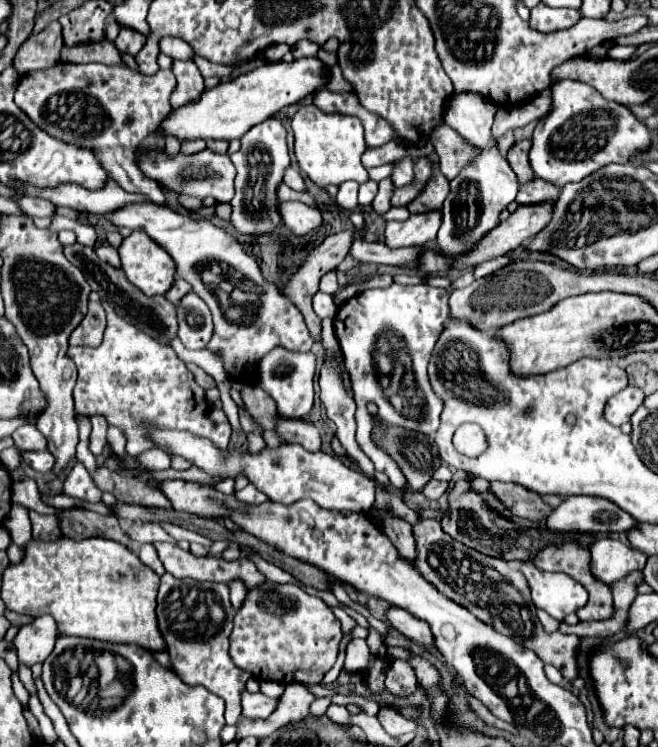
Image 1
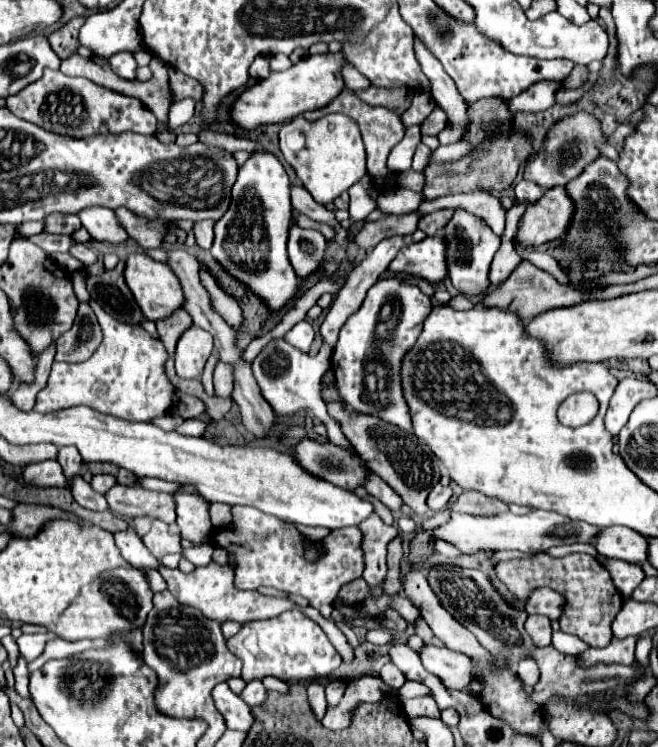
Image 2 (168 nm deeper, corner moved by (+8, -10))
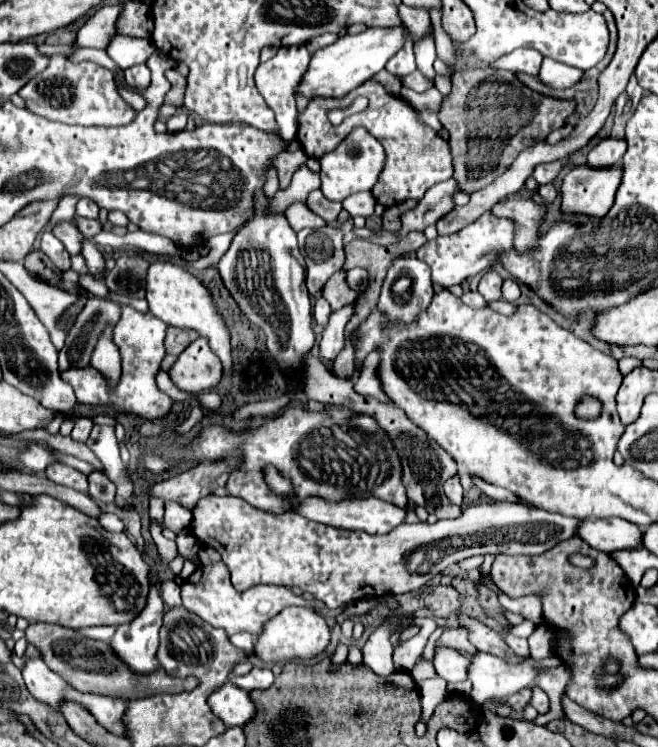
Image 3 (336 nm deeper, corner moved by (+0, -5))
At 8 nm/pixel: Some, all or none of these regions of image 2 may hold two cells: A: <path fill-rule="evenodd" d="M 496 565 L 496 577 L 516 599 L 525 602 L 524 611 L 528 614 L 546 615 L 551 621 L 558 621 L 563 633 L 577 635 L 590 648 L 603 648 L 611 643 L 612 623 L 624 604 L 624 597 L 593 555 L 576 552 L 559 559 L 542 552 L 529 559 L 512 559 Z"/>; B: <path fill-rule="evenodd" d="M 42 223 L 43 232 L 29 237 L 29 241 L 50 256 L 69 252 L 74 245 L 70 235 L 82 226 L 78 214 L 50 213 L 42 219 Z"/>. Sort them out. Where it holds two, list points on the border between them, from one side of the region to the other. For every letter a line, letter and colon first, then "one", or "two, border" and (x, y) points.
A: two, border (525, 602), (528, 594), (540, 586), (559, 591), (565, 604), (558, 621)
B: two, border (43, 232), (56, 233), (69, 235)

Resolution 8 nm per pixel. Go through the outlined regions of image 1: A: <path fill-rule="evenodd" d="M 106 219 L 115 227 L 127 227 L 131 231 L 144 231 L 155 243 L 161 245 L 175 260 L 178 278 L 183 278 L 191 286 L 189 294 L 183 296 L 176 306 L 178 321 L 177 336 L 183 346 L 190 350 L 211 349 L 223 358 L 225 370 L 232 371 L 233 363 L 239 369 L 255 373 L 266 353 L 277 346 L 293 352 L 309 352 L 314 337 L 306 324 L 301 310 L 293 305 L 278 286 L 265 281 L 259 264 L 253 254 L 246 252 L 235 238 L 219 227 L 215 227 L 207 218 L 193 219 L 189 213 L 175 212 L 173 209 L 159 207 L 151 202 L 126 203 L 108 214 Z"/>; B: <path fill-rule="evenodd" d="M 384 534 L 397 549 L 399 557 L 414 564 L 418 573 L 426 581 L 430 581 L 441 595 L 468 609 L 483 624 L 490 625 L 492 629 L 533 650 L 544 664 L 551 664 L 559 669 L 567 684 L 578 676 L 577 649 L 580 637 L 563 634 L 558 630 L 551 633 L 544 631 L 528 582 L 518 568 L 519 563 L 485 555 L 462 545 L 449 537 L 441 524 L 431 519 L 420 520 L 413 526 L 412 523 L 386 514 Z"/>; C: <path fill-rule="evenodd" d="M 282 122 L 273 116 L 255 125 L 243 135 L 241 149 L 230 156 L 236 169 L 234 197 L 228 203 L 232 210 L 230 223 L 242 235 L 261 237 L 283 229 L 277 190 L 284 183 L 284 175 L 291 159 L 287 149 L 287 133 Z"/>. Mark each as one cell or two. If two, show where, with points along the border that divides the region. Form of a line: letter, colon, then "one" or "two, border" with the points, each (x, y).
A: two, border (191, 290), (204, 302), (211, 313), (213, 331), (212, 337), (205, 345), (206, 348)
B: two, border (414, 526), (412, 533), (417, 552), (414, 564)
C: one

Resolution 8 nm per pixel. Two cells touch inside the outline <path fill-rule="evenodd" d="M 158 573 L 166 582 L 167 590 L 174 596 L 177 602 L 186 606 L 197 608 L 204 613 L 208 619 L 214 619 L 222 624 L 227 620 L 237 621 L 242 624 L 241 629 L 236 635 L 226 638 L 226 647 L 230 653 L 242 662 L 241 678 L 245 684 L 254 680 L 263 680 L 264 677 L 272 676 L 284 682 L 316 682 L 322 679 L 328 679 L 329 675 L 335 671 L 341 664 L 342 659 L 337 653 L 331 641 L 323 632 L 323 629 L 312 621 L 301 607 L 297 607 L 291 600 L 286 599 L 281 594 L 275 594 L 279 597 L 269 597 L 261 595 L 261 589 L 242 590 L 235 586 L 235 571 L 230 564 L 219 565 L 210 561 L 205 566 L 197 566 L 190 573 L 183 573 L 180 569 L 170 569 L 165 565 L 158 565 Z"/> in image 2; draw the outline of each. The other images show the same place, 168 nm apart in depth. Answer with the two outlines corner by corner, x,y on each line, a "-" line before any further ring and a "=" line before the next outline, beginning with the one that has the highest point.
210,561
205,566
197,566
194,571
190,573
183,573
180,569
170,569
165,567
165,565
158,565
158,573
160,573
163,580
166,582
167,590
174,596
177,602
182,603
186,606
197,608
201,613
204,613
208,619
214,619
218,623
222,624
227,620
237,621
237,623
248,623
248,621
262,620
262,619
272,619
284,611
296,608
296,604
292,603
291,600
286,599
285,596
281,594
275,594
279,597
269,597
269,595
261,595
261,589
258,590
242,590
235,586
235,571
230,564
219,565
214,561
=
301,607
280,613
272,619
242,623
236,635
226,638
230,653
242,662
241,678
245,684
272,676
284,682
316,682
328,679
342,659
323,629
312,621

